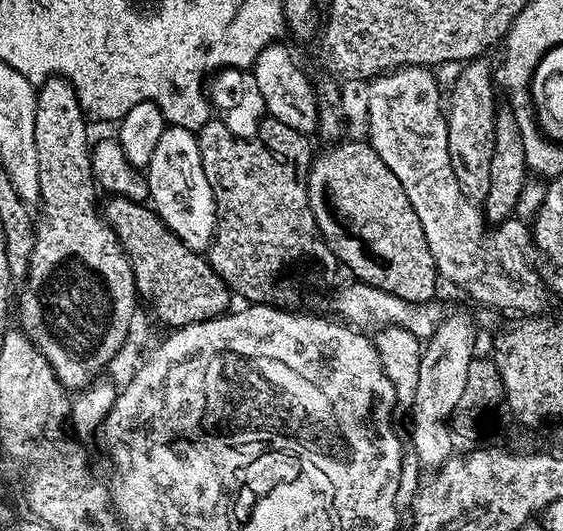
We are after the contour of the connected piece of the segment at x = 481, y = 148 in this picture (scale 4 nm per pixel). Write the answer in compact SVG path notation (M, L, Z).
M476 59L474 61L466 62L466 64L460 68L463 70L460 71L459 78L456 79L455 86L453 86L451 89L451 97L449 93L449 100L445 105L445 116L447 118L447 138L449 139L449 155L451 156L451 162L453 163L453 175L457 175L457 183L461 183L464 193L466 193L468 198L471 199L483 199L489 191L489 165L491 158L493 158L495 114L497 112L497 106L495 106L496 90L493 88L492 66L487 66L485 62L486 60Z

